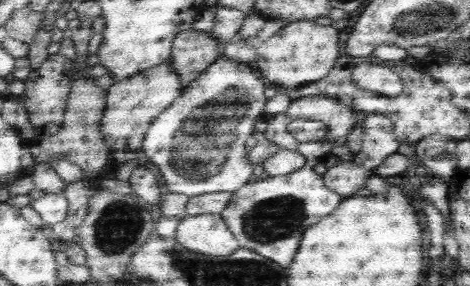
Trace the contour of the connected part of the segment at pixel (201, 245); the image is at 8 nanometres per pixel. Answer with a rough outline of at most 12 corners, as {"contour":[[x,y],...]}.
{"contour":[[186,214],[185,249],[227,257],[240,248],[221,214]]}

